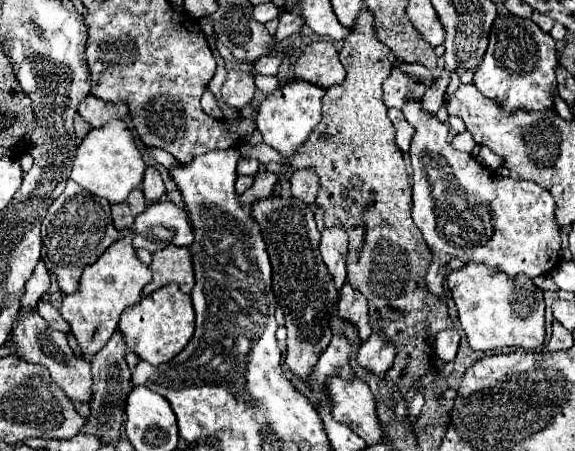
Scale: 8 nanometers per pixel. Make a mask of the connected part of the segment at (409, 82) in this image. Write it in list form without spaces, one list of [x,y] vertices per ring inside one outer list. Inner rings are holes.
[[[401,64],[393,68],[389,78],[383,82],[383,102],[387,108],[403,108],[405,94],[413,90],[417,98],[425,94],[425,90],[433,84],[433,74],[421,64]]]

